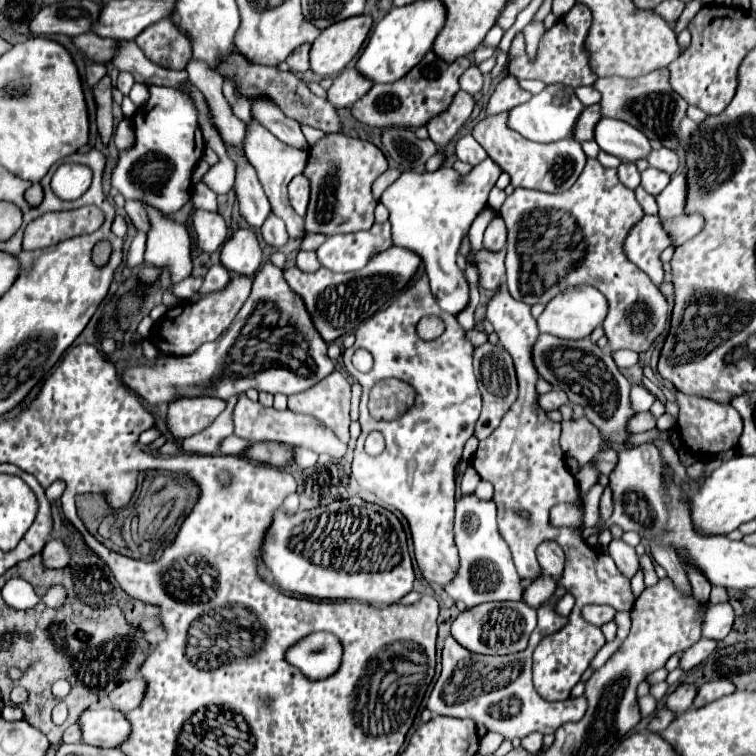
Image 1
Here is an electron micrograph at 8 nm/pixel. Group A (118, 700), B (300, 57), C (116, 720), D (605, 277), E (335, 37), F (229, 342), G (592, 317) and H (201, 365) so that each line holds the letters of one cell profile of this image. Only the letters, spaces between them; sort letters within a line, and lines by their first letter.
A
B
C
D
E
F H
G

